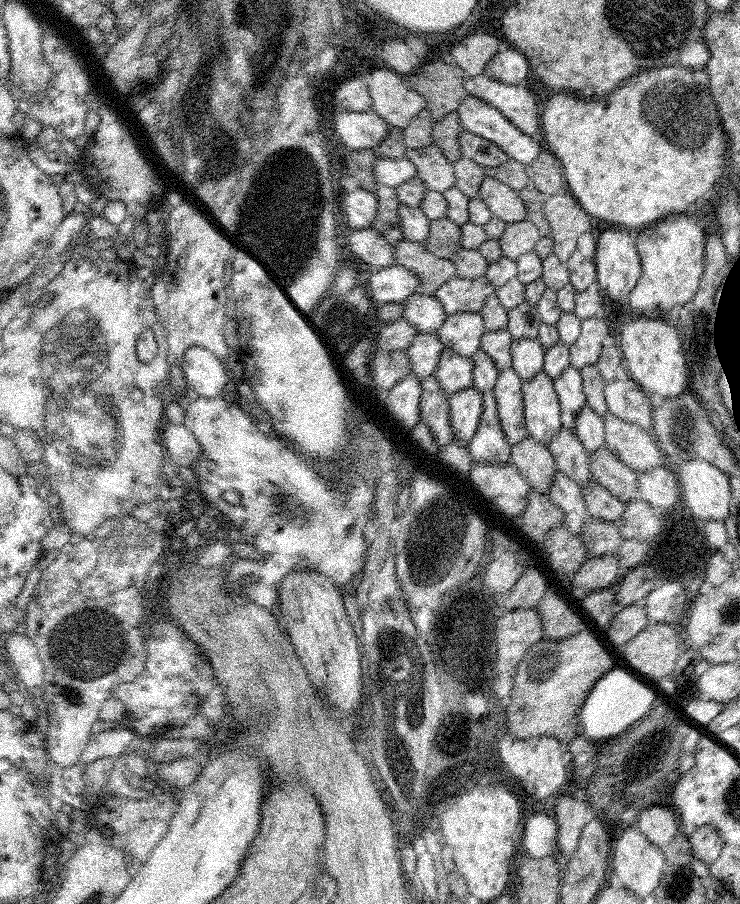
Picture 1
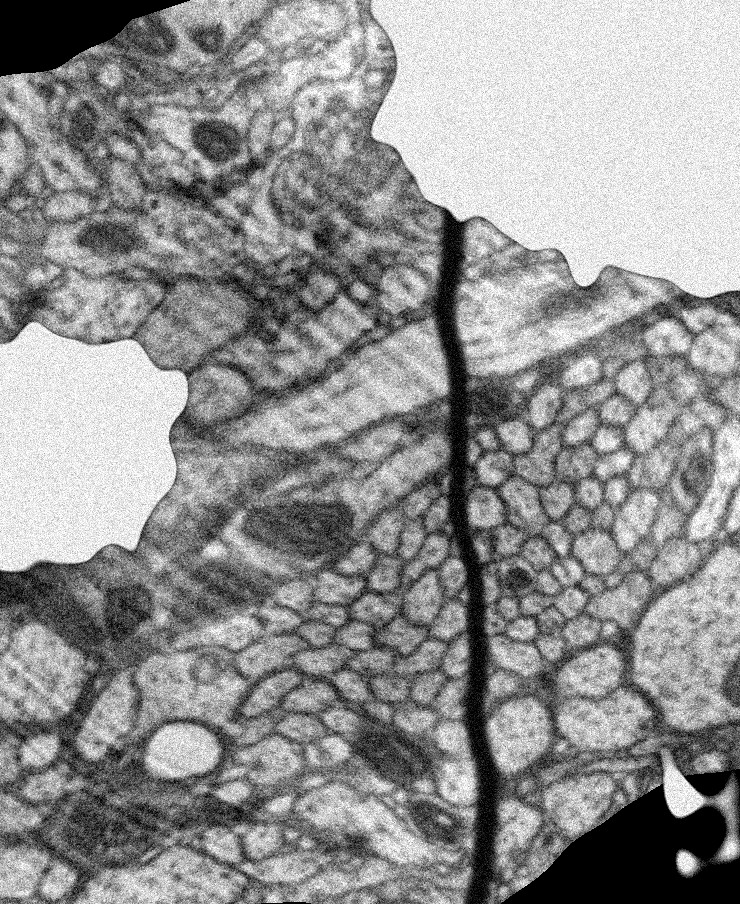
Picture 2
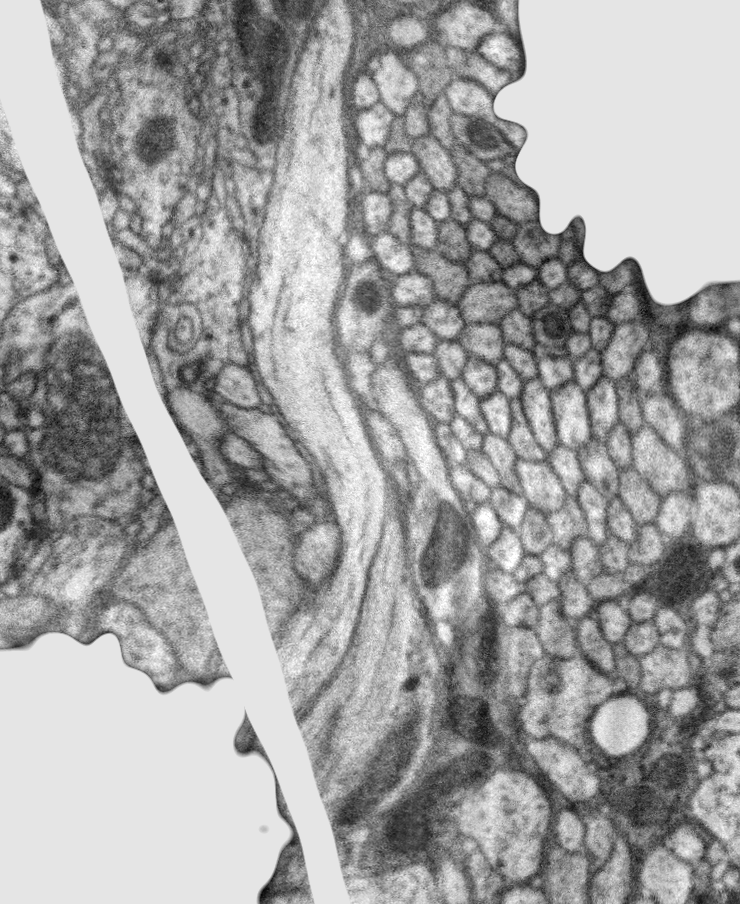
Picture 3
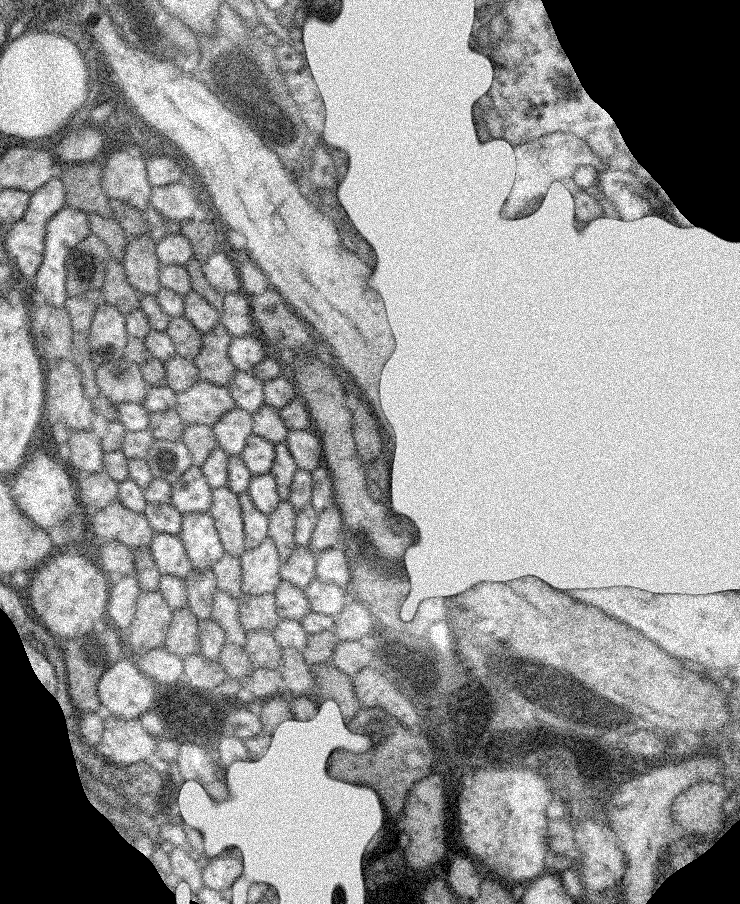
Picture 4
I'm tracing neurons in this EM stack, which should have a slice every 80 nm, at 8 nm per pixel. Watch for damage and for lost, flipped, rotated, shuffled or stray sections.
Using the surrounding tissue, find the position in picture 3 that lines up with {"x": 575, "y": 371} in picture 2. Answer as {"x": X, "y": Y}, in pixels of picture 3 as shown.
{"x": 368, "y": 213}

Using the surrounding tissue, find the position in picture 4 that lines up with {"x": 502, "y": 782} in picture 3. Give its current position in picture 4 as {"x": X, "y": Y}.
{"x": 489, "y": 781}

